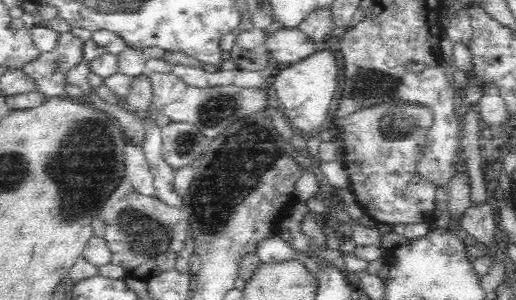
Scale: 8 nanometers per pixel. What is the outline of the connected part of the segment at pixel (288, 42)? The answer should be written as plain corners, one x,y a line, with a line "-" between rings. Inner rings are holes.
280,28
266,38
265,46
275,68
292,66
314,53
312,40
298,28

